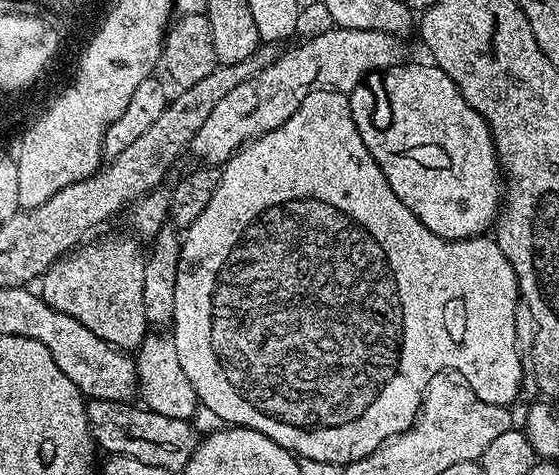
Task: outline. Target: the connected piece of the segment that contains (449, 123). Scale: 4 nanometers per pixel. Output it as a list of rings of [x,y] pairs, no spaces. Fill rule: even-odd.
[[[404,62],[388,68],[382,73],[383,92],[387,95],[387,108],[391,111],[391,121],[384,128],[378,128],[371,121],[371,111],[375,108],[375,96],[370,83],[358,84],[349,93],[349,110],[369,154],[381,166],[385,182],[409,206],[409,210],[426,228],[433,230],[442,240],[468,240],[471,236],[482,236],[494,225],[501,207],[501,197],[505,191],[501,183],[499,159],[495,157],[495,143],[489,126],[477,110],[465,102],[461,90],[433,62],[410,64]]]

